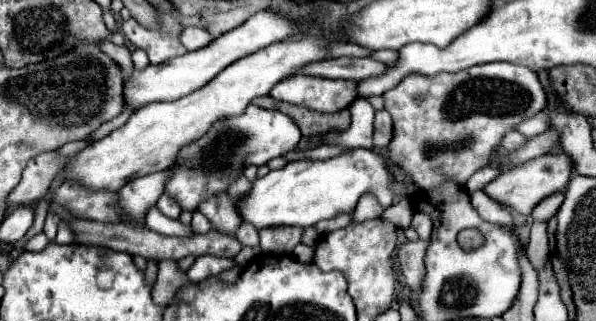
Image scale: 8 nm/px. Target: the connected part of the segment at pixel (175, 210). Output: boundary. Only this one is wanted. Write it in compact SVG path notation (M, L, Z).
M162 194L160 196L160 200L158 200L158 208L162 210L162 214L166 214L168 218L172 218L172 220L178 220L178 216L180 216L180 212L182 212L182 208L180 208L180 204L170 196L170 194Z

